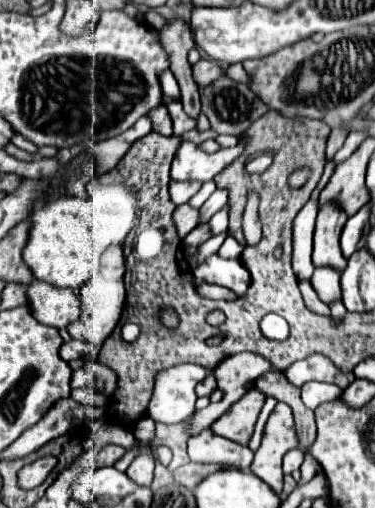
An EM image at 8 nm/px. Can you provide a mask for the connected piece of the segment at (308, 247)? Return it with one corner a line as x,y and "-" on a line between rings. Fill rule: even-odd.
308,200
302,212
294,220
294,252
292,252
292,266
294,274
300,280
310,280
314,272
312,264
312,232
314,220
318,212
318,202

